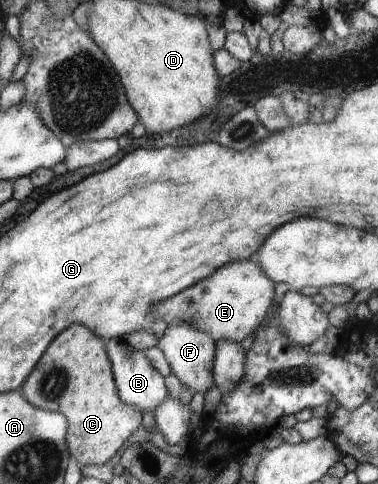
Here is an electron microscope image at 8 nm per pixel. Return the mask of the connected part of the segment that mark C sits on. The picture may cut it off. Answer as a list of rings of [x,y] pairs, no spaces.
[[[70,325],[52,341],[52,349],[40,361],[40,369],[27,377],[20,385],[21,390],[16,391],[38,409],[67,417],[67,446],[74,462],[80,466],[109,462],[142,423],[142,411],[118,397],[112,365],[102,340],[84,325]]]

